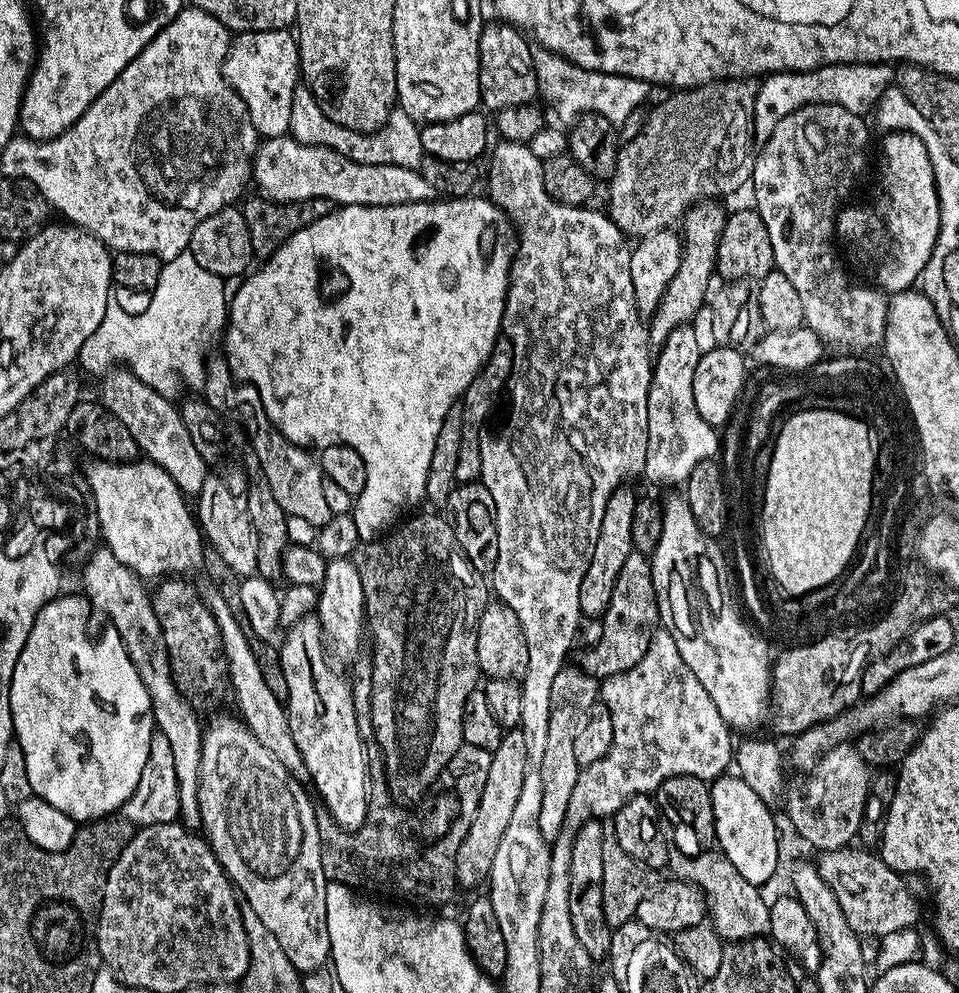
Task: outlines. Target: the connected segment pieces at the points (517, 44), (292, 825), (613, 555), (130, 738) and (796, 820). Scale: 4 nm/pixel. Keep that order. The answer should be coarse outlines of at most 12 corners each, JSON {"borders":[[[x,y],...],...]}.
{"borders":[[[485,23],[480,103],[495,114],[531,104],[540,87],[529,37]],[[243,719],[204,728],[202,830],[296,971],[327,965],[316,808]],[[621,486],[578,594],[581,617],[603,617],[634,550],[637,493]],[[91,600],[34,618],[10,682],[32,795],[119,813],[152,703]],[[851,743],[788,792],[789,822],[821,853],[864,821],[869,764]]]}

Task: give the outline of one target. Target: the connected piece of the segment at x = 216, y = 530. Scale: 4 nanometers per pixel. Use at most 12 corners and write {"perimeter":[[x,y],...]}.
{"perimeter":[[209,474],[194,504],[205,541],[241,578],[258,534],[238,496]]}

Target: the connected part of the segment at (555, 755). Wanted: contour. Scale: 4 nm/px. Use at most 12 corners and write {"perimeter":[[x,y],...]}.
{"perimeter":[[579,666],[558,670],[538,826],[551,842],[564,831],[580,763],[574,742],[598,681]]}

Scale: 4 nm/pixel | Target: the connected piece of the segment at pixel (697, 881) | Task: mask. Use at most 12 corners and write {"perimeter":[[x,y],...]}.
{"perimeter":[[669,847],[667,871],[704,893],[721,940],[769,935],[769,901],[713,850]]}

